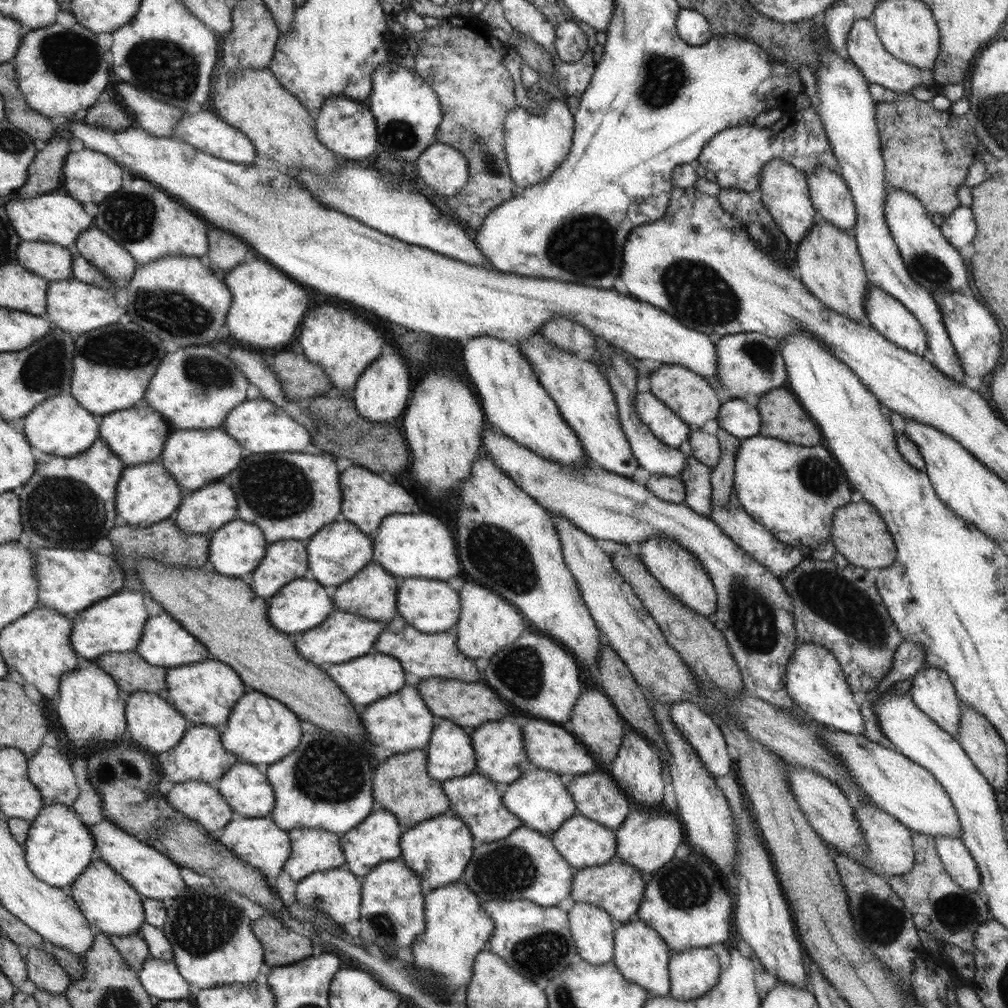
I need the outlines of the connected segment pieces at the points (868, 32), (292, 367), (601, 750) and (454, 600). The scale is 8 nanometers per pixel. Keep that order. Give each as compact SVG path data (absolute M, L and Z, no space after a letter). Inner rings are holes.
M862 18L853 22L852 28L848 31L847 52L848 57L870 84L879 84L897 93L910 93L912 88L922 84L920 68L888 53L883 41L879 39L879 31L871 19Z
M297 348L280 352L271 361L271 368L282 381L284 393L294 402L306 398L322 397L334 386L331 377L319 365L307 359Z
M591 686L588 692L584 692L579 696L578 702L572 711L571 718L568 720L567 726L570 732L587 746L588 750L595 756L596 762L599 762L599 767L604 770L605 766L612 763L622 747L622 738L626 732L630 730L630 725L626 726L621 713L612 704L610 697L603 693L597 686Z
M406 578L400 586L400 616L408 620L408 624L416 624L420 632L436 634L450 630L458 622L460 600L458 592L450 588L450 584L440 580L426 578Z

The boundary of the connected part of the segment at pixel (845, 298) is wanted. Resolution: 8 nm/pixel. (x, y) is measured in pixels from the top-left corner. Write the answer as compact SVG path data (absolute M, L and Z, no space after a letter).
M817 220L807 238L795 245L796 265L800 269L798 277L811 294L823 301L828 308L852 318L856 324L868 323L866 302L872 285L855 236L851 236L847 230L838 228L830 221Z

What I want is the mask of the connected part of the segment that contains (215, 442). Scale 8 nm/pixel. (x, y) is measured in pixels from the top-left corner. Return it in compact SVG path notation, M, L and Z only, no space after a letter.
M226 429L172 430L159 461L187 491L198 491L209 484L218 483L222 476L238 468L242 460L242 444Z

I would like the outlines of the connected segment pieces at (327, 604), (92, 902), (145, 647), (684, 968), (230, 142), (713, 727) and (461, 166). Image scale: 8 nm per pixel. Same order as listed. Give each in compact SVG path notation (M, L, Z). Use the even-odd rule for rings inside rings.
M311 577L291 580L278 596L272 596L272 624L280 628L280 632L306 632L310 628L319 627L326 622L327 616L336 609L332 590Z
M95 857L87 871L66 890L97 932L102 931L114 937L136 935L145 923L142 893L136 892L107 861L100 858Z
M166 611L158 614L157 616L151 616L146 622L146 626L143 628L142 639L139 640L138 646L135 651L148 661L148 664L165 667L183 667L188 664L196 664L211 658L208 656L210 652L204 648L202 641L198 639L193 633L186 632L186 628L183 627L173 616L168 616Z
M690 948L671 958L671 997L690 1000L707 994L718 983L720 962L711 948Z
M198 110L195 113L186 112L186 115L179 120L179 124L171 137L184 140L205 153L211 153L212 156L230 162L250 164L254 163L254 158L257 156L255 145L252 144L250 137L240 132L240 129L236 128L235 125L228 124L213 110Z
M690 700L673 704L670 708L671 720L691 742L692 749L699 754L708 773L714 778L728 775L732 768L732 758L728 756L729 745L724 742L721 728L713 718Z
M432 142L415 162L418 176L440 196L458 195L470 178L467 157L452 145Z

